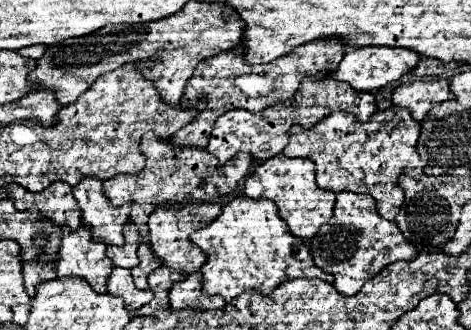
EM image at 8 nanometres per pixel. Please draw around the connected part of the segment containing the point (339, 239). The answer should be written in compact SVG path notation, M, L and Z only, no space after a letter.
M355 192L337 194L333 220L321 226L319 234L309 242L309 250L315 264L333 274L335 288L345 296L357 294L369 278L381 272L381 268L397 260L413 260L417 256L417 248L405 240L397 224L377 214L375 200Z

